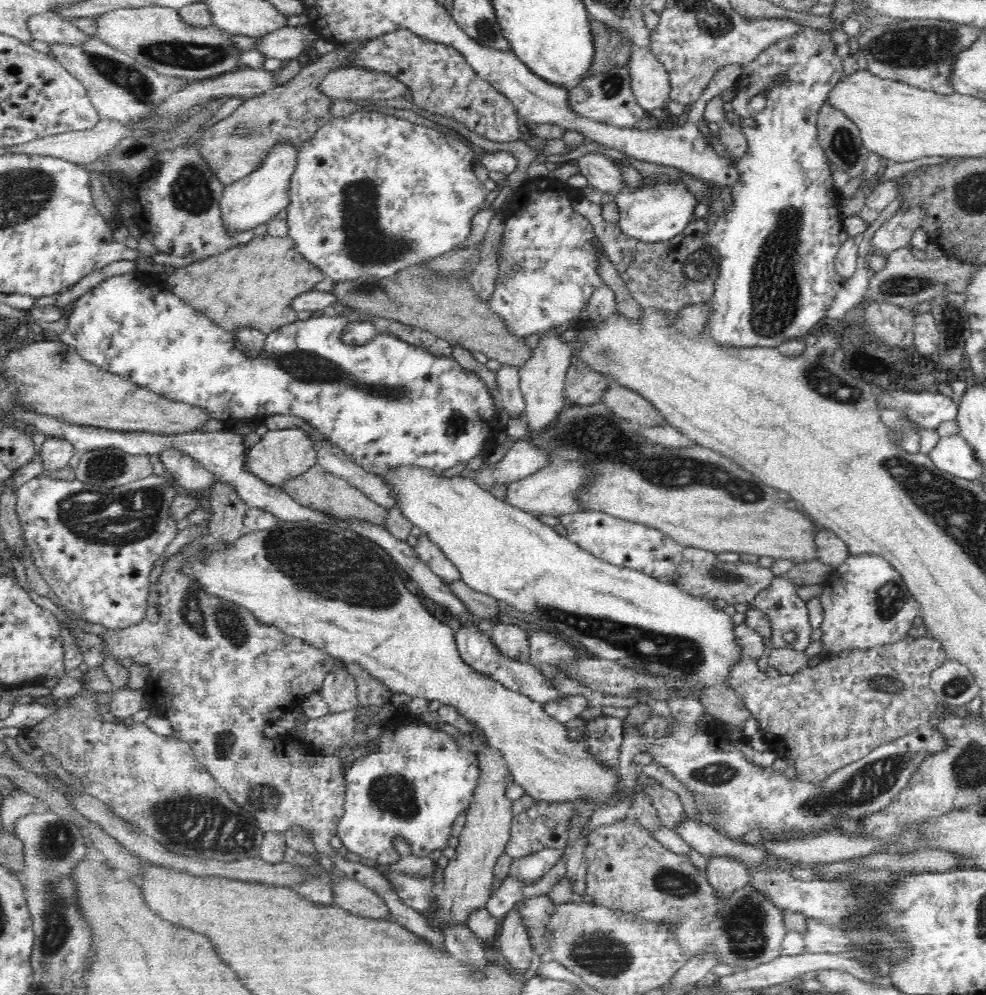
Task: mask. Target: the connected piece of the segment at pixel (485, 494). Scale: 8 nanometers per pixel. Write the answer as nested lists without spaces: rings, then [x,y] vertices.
[[[396,466],[390,468],[388,472],[384,472],[379,476],[381,482],[389,488],[391,497],[395,500],[395,507],[400,510],[401,516],[405,518],[410,524],[420,528],[421,532],[425,534],[427,540],[436,545],[448,557],[448,560],[460,571],[461,580],[464,581],[470,588],[478,592],[494,597],[496,600],[506,602],[510,607],[525,615],[532,614],[538,616],[532,622],[539,626],[545,632],[554,633],[555,636],[563,637],[571,643],[580,647],[585,653],[592,656],[600,657],[606,660],[618,660],[618,658],[634,658],[637,664],[656,664],[658,668],[650,668],[651,673],[655,673],[666,680],[677,680],[678,682],[687,682],[688,685],[703,684],[703,686],[712,685],[727,685],[732,680],[730,670],[732,666],[736,666],[742,658],[742,646],[738,643],[736,631],[734,630],[736,624],[732,620],[732,616],[728,612],[724,612],[721,608],[716,608],[711,598],[704,597],[704,595],[693,595],[685,590],[677,587],[674,582],[660,582],[658,578],[652,577],[639,570],[632,570],[625,566],[616,566],[609,562],[604,562],[596,555],[590,554],[588,551],[580,548],[575,542],[570,541],[568,537],[561,536],[554,530],[553,527],[540,522],[537,516],[524,512],[515,506],[509,505],[505,499],[500,499],[491,491],[480,487],[474,478],[458,476],[443,476],[442,473],[422,466]]]

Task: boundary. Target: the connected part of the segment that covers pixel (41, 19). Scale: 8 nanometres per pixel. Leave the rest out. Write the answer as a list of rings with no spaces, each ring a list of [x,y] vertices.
[[[51,13],[33,14],[28,17],[27,27],[34,40],[46,44],[60,46],[84,46],[90,38],[97,37],[86,34],[74,22]]]

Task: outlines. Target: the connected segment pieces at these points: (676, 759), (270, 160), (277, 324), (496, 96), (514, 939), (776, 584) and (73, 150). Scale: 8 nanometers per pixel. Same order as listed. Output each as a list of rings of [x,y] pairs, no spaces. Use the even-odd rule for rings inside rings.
[[[694,691],[680,695],[676,693],[668,706],[674,716],[674,730],[670,736],[666,730],[662,738],[647,740],[641,738],[641,725],[624,728],[617,762],[622,773],[622,786],[618,794],[614,794],[614,798],[621,799],[616,799],[614,805],[610,800],[608,805],[592,811],[580,828],[582,835],[587,836],[600,826],[612,824],[614,819],[631,814],[629,792],[636,782],[638,766],[634,763],[634,756],[639,752],[651,754],[656,764],[662,764],[676,780],[692,791],[694,806],[698,809],[696,817],[701,824],[711,826],[730,839],[741,840],[754,828],[761,830],[762,834],[806,834],[836,826],[840,816],[850,816],[862,822],[868,815],[889,806],[890,801],[906,788],[922,762],[948,748],[948,741],[938,726],[920,725],[910,734],[878,746],[858,762],[840,768],[822,782],[820,790],[813,790],[811,784],[795,778],[787,782],[782,771],[776,771],[771,766],[760,768],[750,764],[739,750],[732,750],[726,746],[726,742],[717,742],[714,736],[706,736],[697,730],[698,719],[705,712]],[[726,770],[732,772],[730,780],[722,779]]]
[[[280,144],[264,158],[262,166],[247,177],[225,185],[221,194],[220,218],[223,232],[228,238],[234,238],[242,232],[254,230],[256,226],[268,222],[284,210],[289,203],[289,178],[296,164],[296,146]]]
[[[266,233],[222,254],[177,268],[163,284],[189,308],[235,336],[236,341],[236,334],[241,329],[268,335],[282,327],[284,308],[322,280],[324,274],[297,252],[289,235],[273,237]]]
[[[399,28],[372,38],[349,66],[390,72],[408,86],[415,106],[464,123],[470,130],[492,142],[519,140],[520,125],[512,103],[491,82],[480,78],[466,57],[452,45],[436,42]]]
[[[515,906],[501,920],[497,944],[499,954],[506,958],[510,970],[516,976],[521,977],[530,970],[534,954],[521,918],[515,912]]]
[[[783,575],[775,576],[772,584],[768,588],[764,588],[762,592],[759,592],[751,604],[757,610],[764,612],[764,614],[770,617],[772,627],[774,627],[774,632],[772,632],[774,647],[788,647],[804,651],[812,644],[812,626],[810,626],[810,614],[806,607],[806,601],[797,595],[795,588],[796,586]],[[786,632],[796,634],[794,642],[786,642],[784,640]]]
[[[101,119],[94,129],[86,131],[73,131],[63,134],[56,134],[54,136],[46,136],[37,138],[25,143],[10,145],[4,148],[8,154],[28,154],[28,155],[42,155],[62,158],[64,160],[76,163],[86,164],[94,162],[94,159],[103,157],[109,153],[123,138],[132,136],[132,132],[124,129],[119,122]]]

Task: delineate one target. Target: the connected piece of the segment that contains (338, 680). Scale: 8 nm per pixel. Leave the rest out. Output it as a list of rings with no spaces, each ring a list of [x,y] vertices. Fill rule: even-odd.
[[[347,670],[328,674],[320,693],[328,703],[330,713],[348,712],[358,706],[356,683]]]

